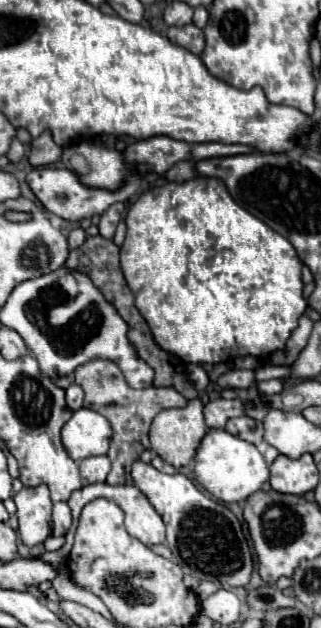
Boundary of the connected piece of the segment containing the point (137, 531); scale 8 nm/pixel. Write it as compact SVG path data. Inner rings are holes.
M89 484L89 486L83 486L81 490L77 490L77 492L73 492L73 496L69 498L69 508L71 508L71 514L73 517L73 522L68 532L65 534L66 542L61 550L57 550L57 552L45 552L45 554L41 554L39 558L41 560L45 560L45 562L51 562L51 564L61 564L63 560L67 559L69 556L69 552L73 546L75 532L79 522L79 514L81 514L81 510L83 510L83 506L85 504L89 504L91 500L95 500L95 498L107 498L107 500L113 500L121 510L123 510L123 514L125 514L125 530L133 536L133 538L137 538L137 540L141 540L145 546L153 546L153 544L165 544L165 524L163 524L163 520L161 520L161 516L157 514L157 510L151 506L151 502L147 500L147 496L137 488L137 486L109 486L109 484Z

